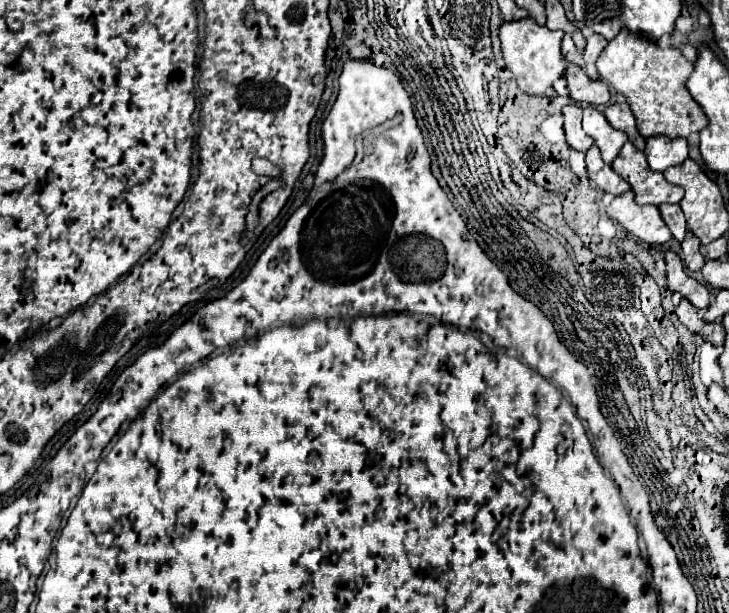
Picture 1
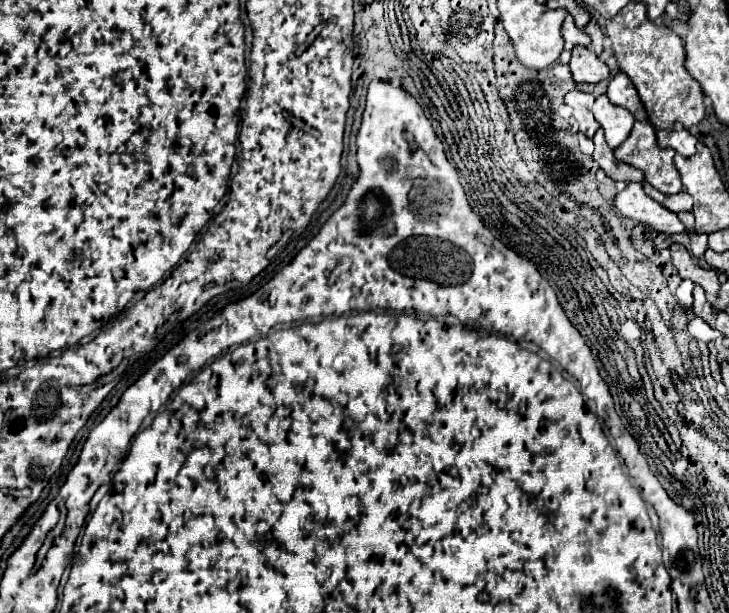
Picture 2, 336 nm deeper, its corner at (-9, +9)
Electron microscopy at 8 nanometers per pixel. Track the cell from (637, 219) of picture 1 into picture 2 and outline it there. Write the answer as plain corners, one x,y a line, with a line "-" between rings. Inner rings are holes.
628,183
626,189
622,189
616,195
614,205
624,217
636,219
642,225
648,225
650,229
654,229
658,233
674,235
674,233
682,233
684,231
684,225
678,219
678,215
668,211
666,207
662,207
654,199
650,199
644,193
642,183

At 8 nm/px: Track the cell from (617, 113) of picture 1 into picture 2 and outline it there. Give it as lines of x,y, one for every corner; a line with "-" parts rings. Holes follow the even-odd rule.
622,71
616,77
612,77
608,85
608,97
612,103
626,107
636,119
646,119
646,111
642,107
642,101
638,99
638,91
634,89
628,75
624,75

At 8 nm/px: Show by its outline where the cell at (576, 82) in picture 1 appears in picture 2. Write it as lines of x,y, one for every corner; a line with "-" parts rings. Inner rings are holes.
574,47
570,59
570,71
576,83
600,83
610,77
608,65
588,47

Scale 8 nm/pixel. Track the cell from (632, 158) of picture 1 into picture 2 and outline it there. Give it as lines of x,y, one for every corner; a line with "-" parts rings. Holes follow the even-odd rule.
648,119
636,121
628,139
614,149
616,159
638,167
646,181
662,193
680,193
682,179
674,167
672,149
660,149
656,143
656,131

